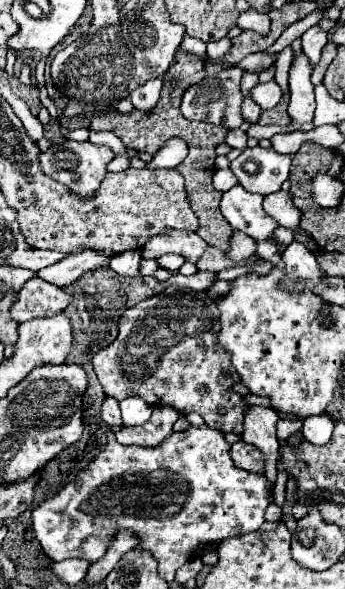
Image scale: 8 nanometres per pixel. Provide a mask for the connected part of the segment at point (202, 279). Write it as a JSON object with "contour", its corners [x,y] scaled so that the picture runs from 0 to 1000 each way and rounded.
{"contour":[[[574,460],[551,470],[533,470],[522,463],[504,463],[493,474],[475,474],[475,477],[458,477],[458,487],[464,491],[487,491],[487,487],[516,487],[516,491],[551,491],[551,494],[591,494],[609,487],[609,480],[620,477],[620,463],[603,463],[603,460]]]}

